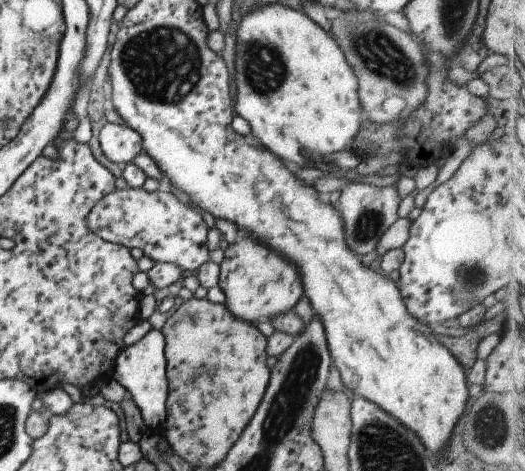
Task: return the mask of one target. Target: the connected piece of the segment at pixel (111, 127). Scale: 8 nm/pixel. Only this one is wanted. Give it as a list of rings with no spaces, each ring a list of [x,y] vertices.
[[[127,123],[105,124],[98,138],[103,153],[115,164],[133,162],[143,152],[142,136]]]

